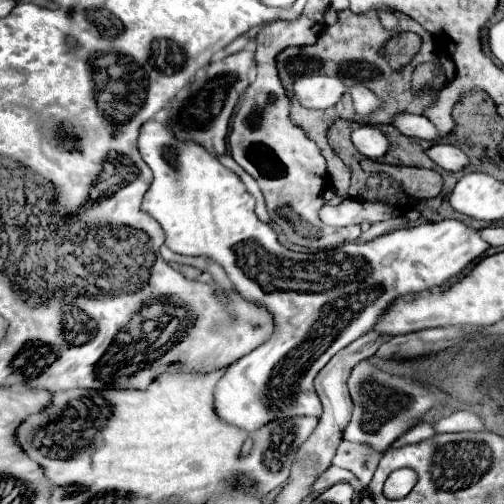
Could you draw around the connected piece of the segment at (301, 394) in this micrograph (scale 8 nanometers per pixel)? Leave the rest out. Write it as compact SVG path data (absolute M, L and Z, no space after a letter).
M147 121L139 135L139 151L155 175L143 199L143 211L147 211L163 227L167 235L165 245L181 255L203 255L213 259L225 269L245 301L265 307L273 317L273 337L233 363L215 389L217 413L231 425L245 431L255 431L279 417L321 417L323 407L315 393L313 379L327 365L327 361L355 337L371 331L397 299L443 285L451 277L463 273L489 249L489 243L481 239L477 229L467 227L461 221L447 219L411 229L399 229L369 243L345 243L331 251L295 253L277 241L275 231L267 223L257 219L255 199L247 193L241 179L231 169L221 165L219 157L209 153L203 145L197 145L195 141L177 141L165 123Z

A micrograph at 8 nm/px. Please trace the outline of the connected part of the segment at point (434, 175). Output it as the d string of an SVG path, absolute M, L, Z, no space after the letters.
M363 157L359 161L361 169L367 173L387 173L395 181L399 181L409 197L415 199L429 199L437 197L443 185L443 179L437 171L431 169L419 169L419 167L397 167L397 165L385 165L373 159Z

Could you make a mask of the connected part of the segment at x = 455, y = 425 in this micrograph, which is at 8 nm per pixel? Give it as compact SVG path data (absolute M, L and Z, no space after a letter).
M455 411L449 417L435 421L435 429L439 433L455 433L455 431L483 431L483 419L473 411Z

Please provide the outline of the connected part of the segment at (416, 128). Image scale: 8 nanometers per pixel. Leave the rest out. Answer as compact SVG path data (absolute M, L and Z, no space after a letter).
M401 113L395 117L393 125L405 133L407 137L415 137L415 139L425 139L425 141L437 141L441 137L441 133L437 131L437 127L423 115L413 115L413 113Z

